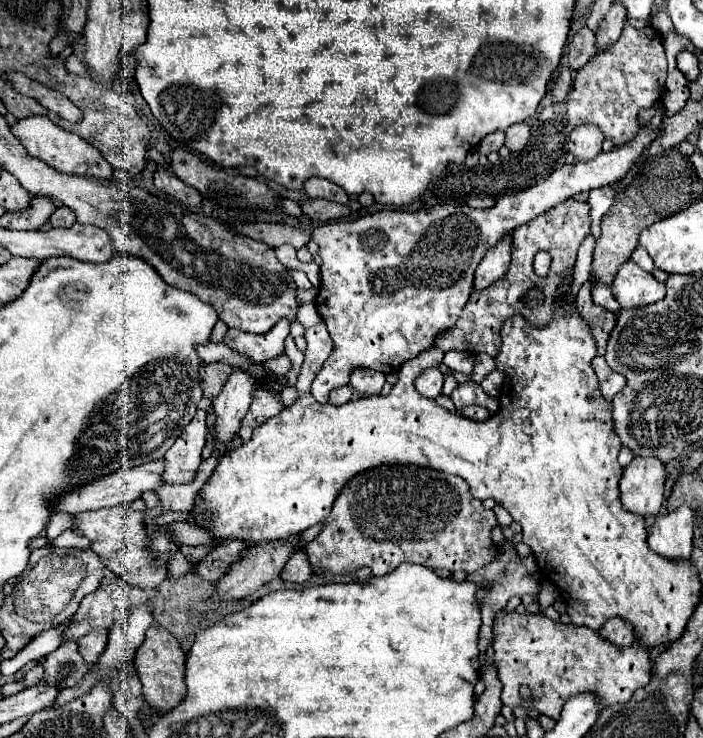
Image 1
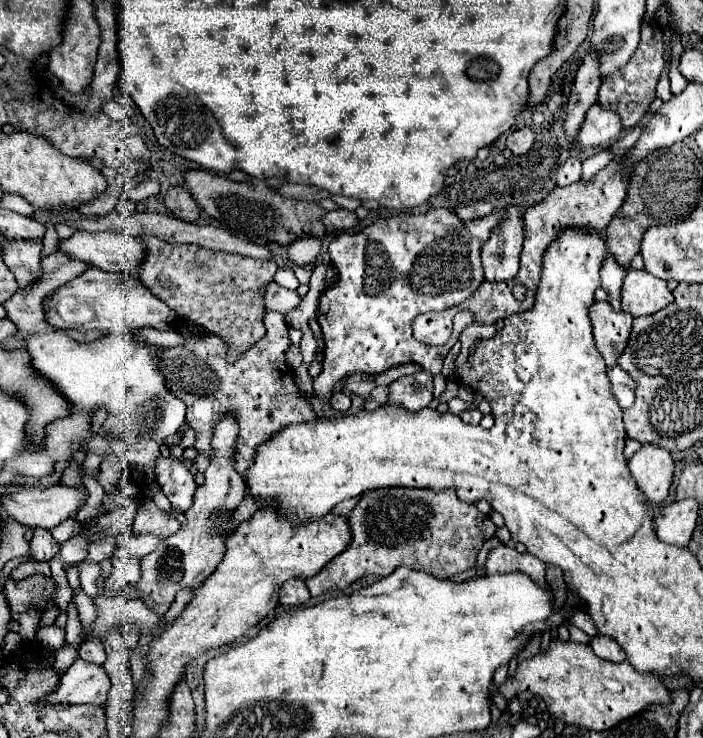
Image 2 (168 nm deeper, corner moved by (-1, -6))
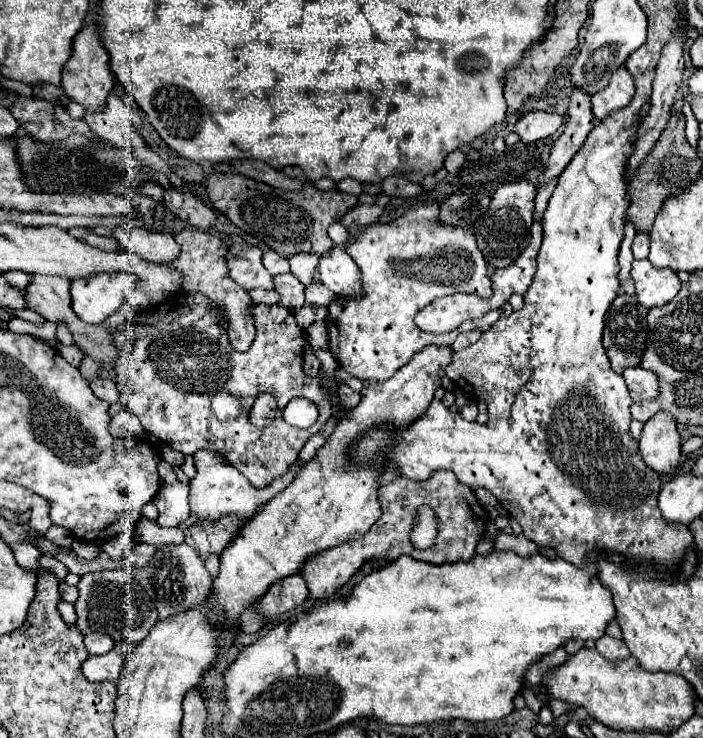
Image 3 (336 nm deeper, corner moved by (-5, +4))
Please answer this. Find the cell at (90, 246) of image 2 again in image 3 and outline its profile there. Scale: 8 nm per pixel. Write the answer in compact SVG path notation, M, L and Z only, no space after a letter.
M117 228L113 236L121 242L121 248L123 250L133 252L133 254L141 256L147 262L167 264L167 262L179 258L179 244L175 242L175 238L171 234L165 234L165 232L149 232L145 228Z

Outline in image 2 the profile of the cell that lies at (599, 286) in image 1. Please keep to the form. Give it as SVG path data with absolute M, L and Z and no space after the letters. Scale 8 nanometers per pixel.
M607 256L607 260L601 266L601 288L609 294L607 302L615 310L621 310L621 306L619 306L621 304L619 302L619 292L621 292L621 284L623 284L625 274L627 274L627 270L623 266L619 266L613 256Z

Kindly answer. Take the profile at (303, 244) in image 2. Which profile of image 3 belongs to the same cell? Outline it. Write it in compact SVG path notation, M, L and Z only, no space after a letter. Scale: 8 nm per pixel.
M295 254L289 258L291 262L291 274L307 288L315 274L317 274L317 264L319 264L319 258L315 254Z

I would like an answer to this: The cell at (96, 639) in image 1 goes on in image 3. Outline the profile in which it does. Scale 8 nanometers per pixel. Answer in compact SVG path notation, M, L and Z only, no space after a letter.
M87 634L85 646L91 656L93 654L107 654L113 648L113 640L107 634Z

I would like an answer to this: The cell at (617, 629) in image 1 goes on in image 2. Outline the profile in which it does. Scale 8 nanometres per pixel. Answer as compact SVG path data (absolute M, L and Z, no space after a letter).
M595 636L591 638L591 648L593 652L603 658L603 660L611 660L611 662L623 662L627 656L623 652L623 648L619 648L619 644L615 640L611 640L611 636Z

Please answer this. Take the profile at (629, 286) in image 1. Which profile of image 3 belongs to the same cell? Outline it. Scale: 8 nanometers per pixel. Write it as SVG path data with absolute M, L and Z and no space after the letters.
M647 258L633 262L631 276L637 288L637 298L647 308L665 306L677 296L681 288L681 280L675 270L653 268Z

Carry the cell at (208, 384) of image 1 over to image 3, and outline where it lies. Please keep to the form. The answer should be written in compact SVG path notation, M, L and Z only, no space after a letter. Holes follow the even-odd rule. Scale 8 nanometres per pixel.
M179 292L173 298L155 306L155 310L139 312L135 310L135 318L131 326L135 330L135 342L123 348L123 356L117 360L119 382L117 388L121 390L121 402L141 420L147 434L157 436L167 446L183 452L195 454L201 448L215 450L223 454L253 486L269 486L277 476L285 474L287 466L295 462L303 444L319 432L319 428L331 416L331 402L327 388L317 382L309 382L311 377L305 376L303 371L303 344L307 342L305 332L297 326L295 316L291 310L273 304L253 304L253 322L255 322L255 340L247 352L237 352L225 344L225 322L215 302L203 298L203 294L187 294ZM269 392L275 394L279 404L277 418L267 428L255 428L249 422L249 410L257 398L257 394ZM293 398L307 398L309 402L317 404L319 418L311 428L293 428L283 420L283 408Z

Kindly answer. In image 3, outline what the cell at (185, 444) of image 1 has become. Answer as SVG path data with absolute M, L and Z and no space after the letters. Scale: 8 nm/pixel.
M179 480L175 484L169 484L169 488L159 490L155 496L155 506L159 510L159 518L155 520L161 528L173 528L179 526L189 518L189 484L181 484Z

